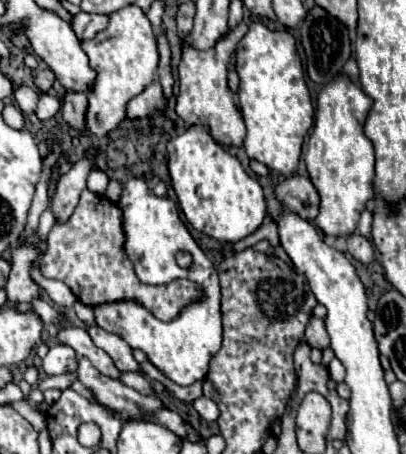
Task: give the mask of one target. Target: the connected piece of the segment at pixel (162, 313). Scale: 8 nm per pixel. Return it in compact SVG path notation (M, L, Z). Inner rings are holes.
M83 190L81 200L67 222L55 222L47 236L47 250L39 258L39 268L45 278L65 282L77 300L85 306L101 306L121 300L133 300L145 306L155 318L171 322L181 308L199 296L199 286L191 280L175 280L165 286L143 284L133 270L129 256L125 254L123 234L123 212L119 204L107 196Z

